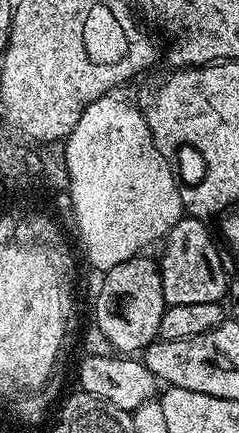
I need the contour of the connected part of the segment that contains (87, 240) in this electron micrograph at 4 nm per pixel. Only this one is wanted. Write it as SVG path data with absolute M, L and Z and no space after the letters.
M117 94L100 96L95 102L91 102L91 106L87 106L87 110L83 110L83 118L79 118L79 122L75 126L75 130L71 130L71 134L64 141L65 146L65 165L69 171L69 186L67 189L67 197L73 203L73 216L77 219L77 232L81 235L81 244L85 247L85 256L100 270L108 270L119 266L119 262L127 262L133 256L138 255L148 244L153 244L168 236L176 224L183 218L183 205L181 203L181 189L179 180L173 177L173 168L170 161L155 146L151 130L145 121L144 111L140 107L136 108L133 104L128 104L125 100L120 100Z

